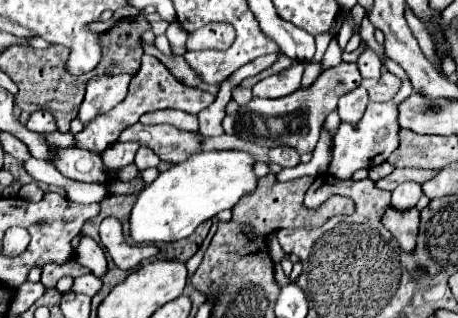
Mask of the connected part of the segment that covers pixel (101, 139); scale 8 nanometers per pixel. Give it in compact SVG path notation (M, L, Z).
M143 55L141 69L139 69L137 75L133 75L133 79L129 83L127 97L117 107L113 107L109 113L99 115L99 117L95 117L95 121L85 125L85 129L75 135L75 145L81 147L81 149L87 149L91 153L101 155L107 149L107 145L117 143L119 141L119 133L123 133L123 129L135 125L143 113L157 111L157 109L181 109L185 113L197 115L201 109L209 107L213 101L215 101L215 95L183 85L181 81L177 81L173 77L173 73L157 57Z

